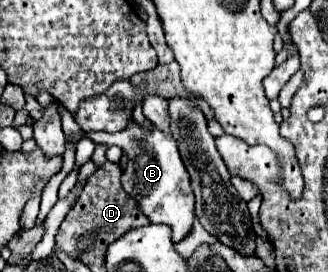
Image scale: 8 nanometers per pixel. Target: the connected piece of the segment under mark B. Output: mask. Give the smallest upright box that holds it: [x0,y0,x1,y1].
[88,125,194,243]

